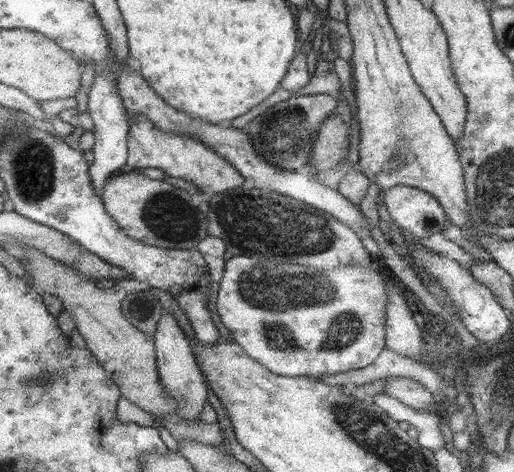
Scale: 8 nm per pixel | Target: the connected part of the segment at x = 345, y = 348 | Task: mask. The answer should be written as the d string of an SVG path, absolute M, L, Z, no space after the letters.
M232 256L224 264L224 273L219 282L218 294L216 295L216 311L220 322L232 334L233 341L241 347L241 349L259 362L266 370L272 371L273 374L282 377L309 377L312 379L320 379L320 377L347 372L348 370L359 370L368 364L372 364L374 359L380 354L385 347L386 322L384 309L386 309L387 286L384 280L376 274L376 270L372 266L338 266L332 270L316 270L316 280L308 276L308 266L298 266L298 264L282 263L275 261L266 261L244 256Z

